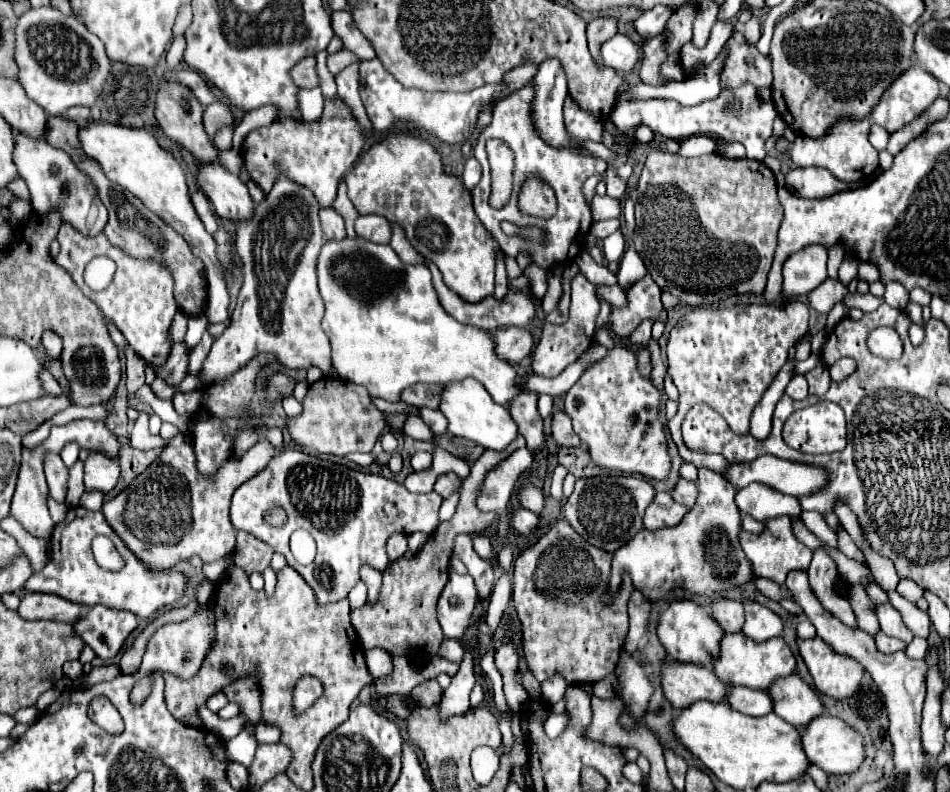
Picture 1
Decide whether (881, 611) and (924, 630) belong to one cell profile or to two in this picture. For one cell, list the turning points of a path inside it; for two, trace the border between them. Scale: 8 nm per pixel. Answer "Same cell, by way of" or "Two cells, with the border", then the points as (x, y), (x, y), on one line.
Two cells, with the border (890, 603), (900, 612), (904, 624), (912, 631), (915, 637)

